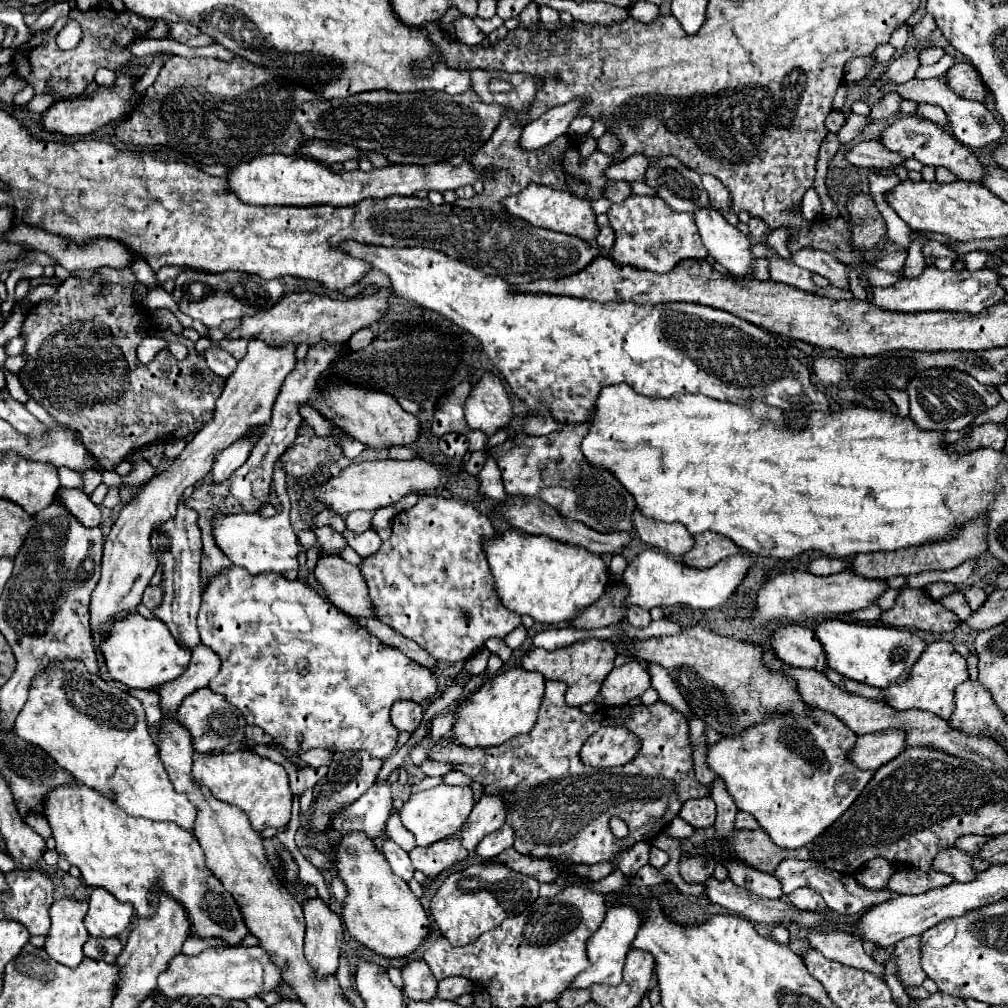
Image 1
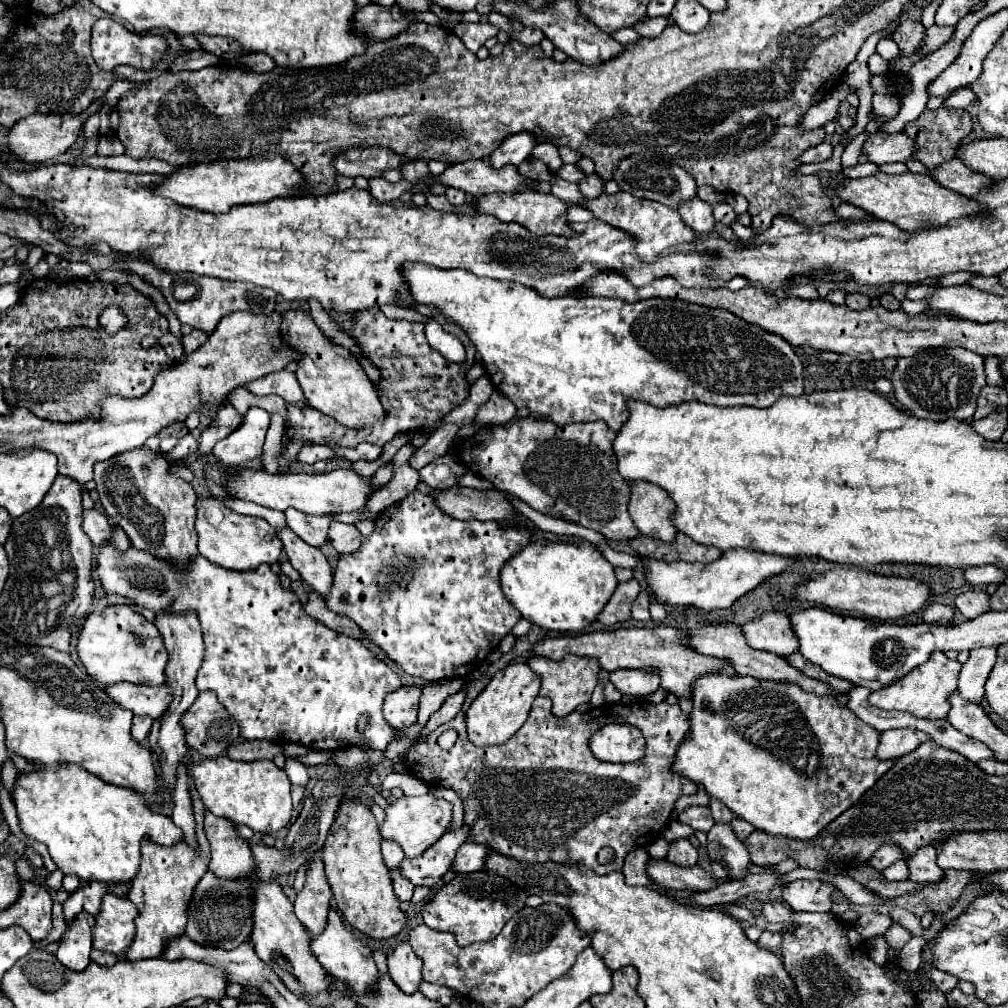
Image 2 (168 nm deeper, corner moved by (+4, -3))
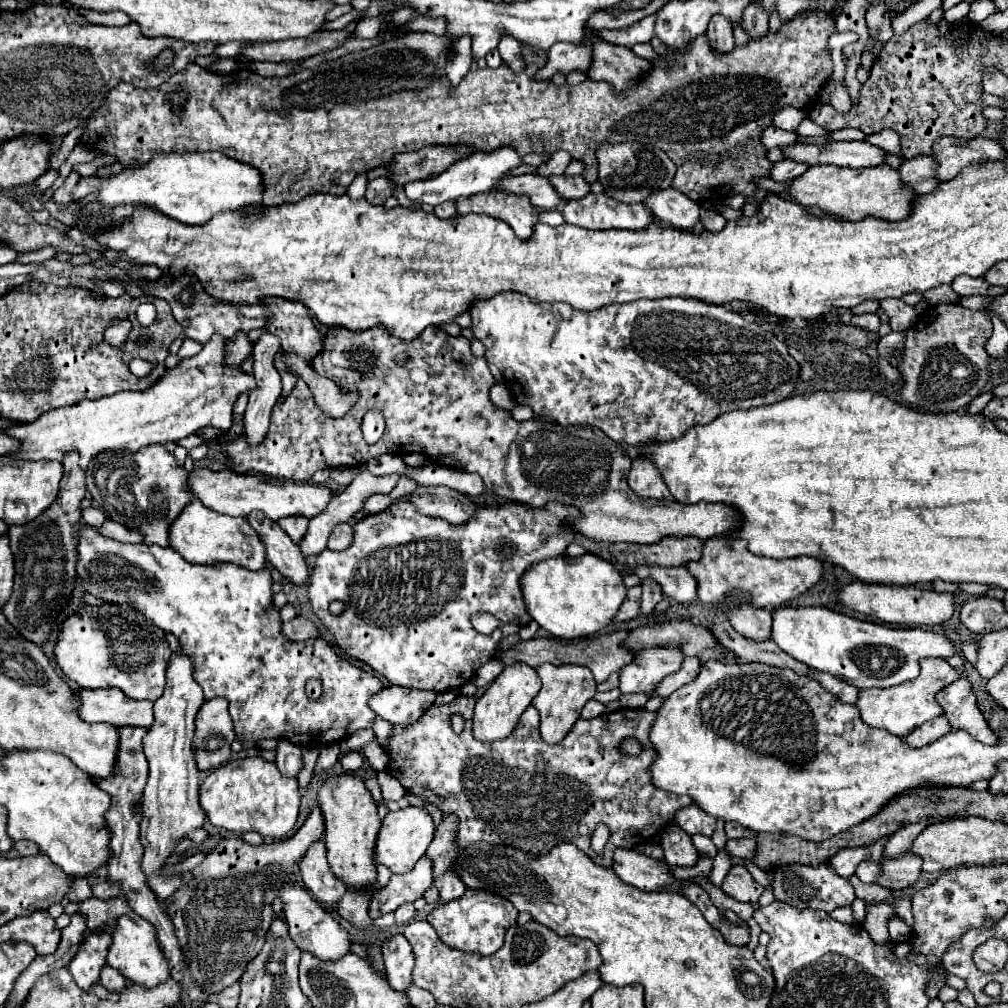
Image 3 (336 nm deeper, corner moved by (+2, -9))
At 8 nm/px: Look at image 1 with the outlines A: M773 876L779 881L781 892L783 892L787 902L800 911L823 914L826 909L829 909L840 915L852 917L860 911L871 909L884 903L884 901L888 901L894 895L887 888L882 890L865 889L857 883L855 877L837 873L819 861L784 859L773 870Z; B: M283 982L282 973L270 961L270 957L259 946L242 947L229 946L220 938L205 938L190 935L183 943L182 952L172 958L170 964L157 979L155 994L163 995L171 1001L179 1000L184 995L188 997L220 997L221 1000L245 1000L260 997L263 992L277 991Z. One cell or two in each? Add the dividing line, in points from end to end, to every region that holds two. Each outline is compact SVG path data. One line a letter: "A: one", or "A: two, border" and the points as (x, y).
A: two, border (785, 897), (799, 886), (808, 886), (821, 896), (827, 908)
B: two, border (229, 947), (208, 947), (192, 955), (185, 955), (183, 951)

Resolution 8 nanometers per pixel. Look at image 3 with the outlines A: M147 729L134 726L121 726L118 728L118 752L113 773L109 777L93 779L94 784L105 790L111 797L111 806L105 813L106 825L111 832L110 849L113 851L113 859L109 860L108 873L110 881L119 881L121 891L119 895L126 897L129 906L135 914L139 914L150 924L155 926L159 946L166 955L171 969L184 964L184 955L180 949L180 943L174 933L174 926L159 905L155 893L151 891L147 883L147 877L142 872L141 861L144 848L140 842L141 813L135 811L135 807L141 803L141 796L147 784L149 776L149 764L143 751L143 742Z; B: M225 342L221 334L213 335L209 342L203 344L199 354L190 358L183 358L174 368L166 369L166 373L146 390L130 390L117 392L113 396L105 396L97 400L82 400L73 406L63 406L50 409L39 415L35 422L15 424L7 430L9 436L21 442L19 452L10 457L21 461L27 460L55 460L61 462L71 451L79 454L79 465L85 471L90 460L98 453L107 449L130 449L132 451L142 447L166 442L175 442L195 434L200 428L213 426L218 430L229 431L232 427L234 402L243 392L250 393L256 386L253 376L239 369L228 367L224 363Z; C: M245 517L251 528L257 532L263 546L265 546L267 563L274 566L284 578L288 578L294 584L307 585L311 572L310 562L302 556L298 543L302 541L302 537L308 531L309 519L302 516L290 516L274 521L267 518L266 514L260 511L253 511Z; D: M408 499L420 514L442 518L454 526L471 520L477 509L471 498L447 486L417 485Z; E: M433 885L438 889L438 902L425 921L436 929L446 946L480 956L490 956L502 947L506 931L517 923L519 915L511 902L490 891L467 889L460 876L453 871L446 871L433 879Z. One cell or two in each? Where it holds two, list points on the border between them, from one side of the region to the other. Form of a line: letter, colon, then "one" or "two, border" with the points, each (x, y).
A: one
B: one
C: two, border (277, 521), (277, 525), (297, 543)
D: one
E: two, border (466, 888), (460, 897), (455, 897), (436, 907)

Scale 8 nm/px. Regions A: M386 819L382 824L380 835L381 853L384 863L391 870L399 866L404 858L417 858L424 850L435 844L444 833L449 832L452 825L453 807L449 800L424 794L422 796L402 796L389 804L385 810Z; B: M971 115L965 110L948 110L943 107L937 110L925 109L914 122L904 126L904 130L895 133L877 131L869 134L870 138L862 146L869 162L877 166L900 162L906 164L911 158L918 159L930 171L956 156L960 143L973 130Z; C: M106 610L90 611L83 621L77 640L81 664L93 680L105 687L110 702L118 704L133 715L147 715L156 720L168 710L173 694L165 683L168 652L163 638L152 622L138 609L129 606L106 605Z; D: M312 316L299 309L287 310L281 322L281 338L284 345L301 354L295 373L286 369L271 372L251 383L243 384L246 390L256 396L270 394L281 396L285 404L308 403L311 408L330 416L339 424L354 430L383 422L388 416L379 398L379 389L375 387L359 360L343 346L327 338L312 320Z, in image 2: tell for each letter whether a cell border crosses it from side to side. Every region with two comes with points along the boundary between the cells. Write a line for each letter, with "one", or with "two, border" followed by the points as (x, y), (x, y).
A: two, border (382, 839), (392, 839), (400, 846), (406, 857)
B: two, border (903, 132), (913, 139), (916, 145), (915, 156)
C: two, border (165, 684), (150, 686), (120, 681), (108, 684), (105, 687)
D: two, border (295, 373), (294, 375), (306, 401)

